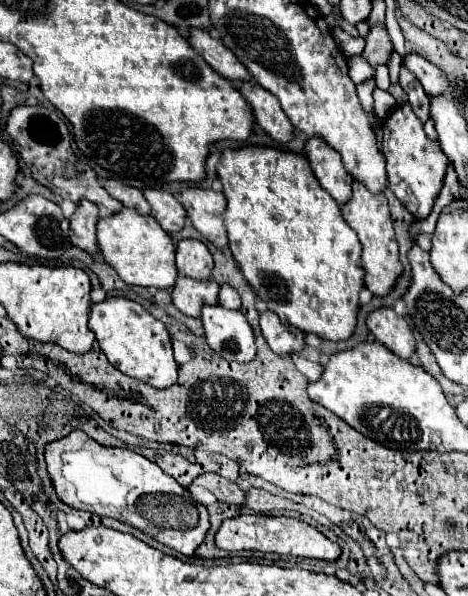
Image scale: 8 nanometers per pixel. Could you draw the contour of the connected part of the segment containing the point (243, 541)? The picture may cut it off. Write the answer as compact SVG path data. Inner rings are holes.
M237 516L231 520L223 520L221 528L215 534L215 546L221 550L261 550L275 554L291 554L303 558L317 560L337 560L341 548L327 540L317 528L287 516Z

